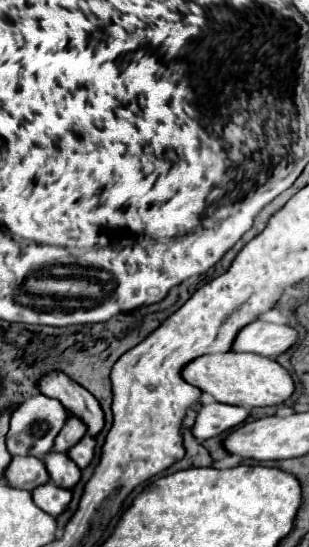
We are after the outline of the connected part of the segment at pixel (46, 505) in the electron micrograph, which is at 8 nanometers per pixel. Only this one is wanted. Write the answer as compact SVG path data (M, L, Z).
M48 481L48 483L40 485L40 487L36 487L32 491L32 497L34 497L34 503L42 511L50 513L52 517L58 517L68 507L68 503L72 499L72 493L68 489L60 489L52 481Z

